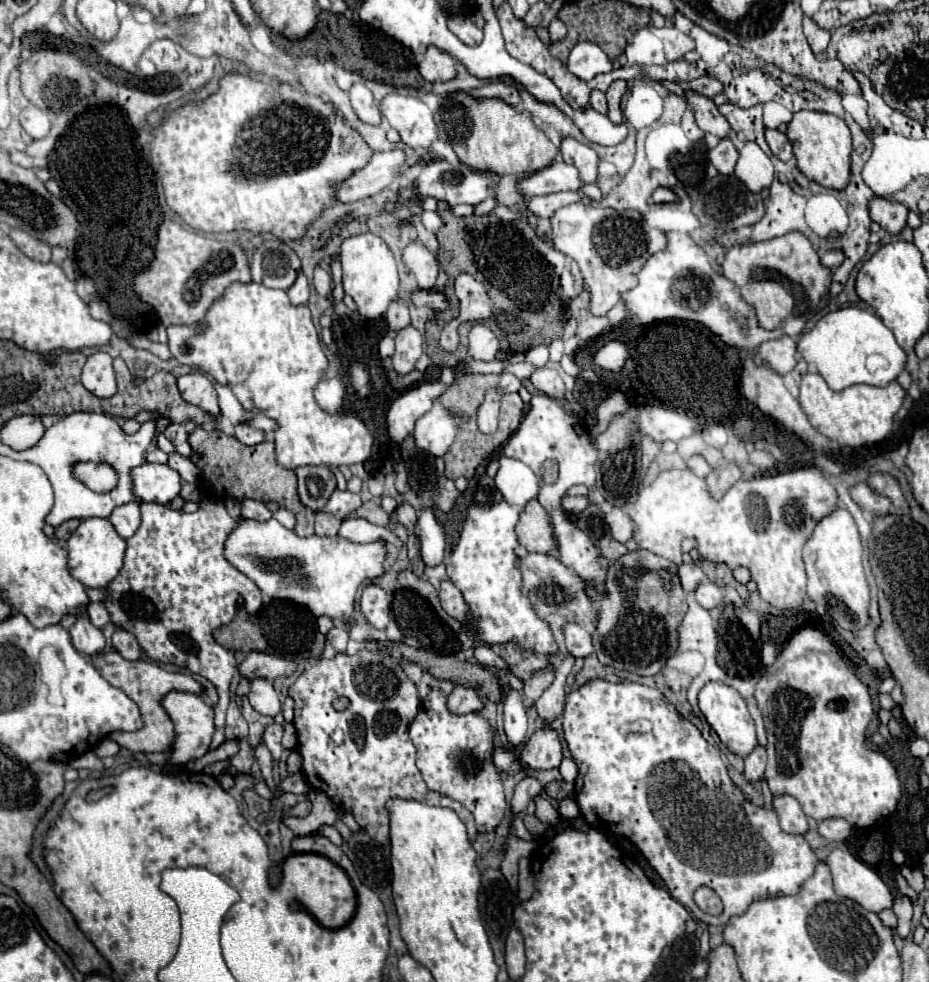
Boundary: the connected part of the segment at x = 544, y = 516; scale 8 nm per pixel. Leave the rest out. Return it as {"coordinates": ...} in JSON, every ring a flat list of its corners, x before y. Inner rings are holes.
{"coordinates":[[538,500,528,502,524,512,520,514,520,524,516,526,516,534,520,546,524,546,528,552,554,554,558,550,550,516,540,506]]}

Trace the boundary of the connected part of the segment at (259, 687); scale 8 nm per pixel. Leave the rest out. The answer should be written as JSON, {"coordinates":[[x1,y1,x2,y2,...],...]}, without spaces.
{"coordinates":[[254,680,248,700,252,708,264,716,276,716,280,712,280,700,270,680]]}

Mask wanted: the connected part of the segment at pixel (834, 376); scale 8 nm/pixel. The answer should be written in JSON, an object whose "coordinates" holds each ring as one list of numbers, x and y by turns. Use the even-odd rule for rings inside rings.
{"coordinates":[[856,306,822,316,812,330,802,334,798,350,808,364,816,364,818,374,832,390,844,390,854,384,888,386,906,366,906,352,898,346,892,330,878,316]]}

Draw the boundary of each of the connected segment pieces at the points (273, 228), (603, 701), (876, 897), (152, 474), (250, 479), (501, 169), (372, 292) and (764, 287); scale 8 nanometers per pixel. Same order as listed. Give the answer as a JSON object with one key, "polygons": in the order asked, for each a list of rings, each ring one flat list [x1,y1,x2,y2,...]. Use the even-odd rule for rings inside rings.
{"polygons":[[[228,74,220,82,218,92,212,94,204,104,186,104,184,108,174,110,164,122,162,122,162,110,158,110,148,116,148,122,150,122,152,134,154,134,150,154,152,154,152,162,158,168,160,182,162,182,162,188,166,194,166,202,190,228,202,230,202,232,232,232,232,230,250,230,254,234,270,232,284,242,302,238,304,232,308,230,310,222,316,216,320,216,322,210,332,206,332,188,336,188,336,184,340,184,340,180,344,180,344,176,348,176,348,172,352,172,352,168,362,168,372,156,372,152,368,152,368,144,364,144,362,136,354,128,344,124,344,120,340,118,340,114,336,112,336,108,332,104,328,104,320,98,302,94,288,84,274,86,274,84,258,82,244,74]],[[592,680,580,688,576,688,574,692,570,692,566,696,566,704,564,704,564,716,562,716,562,732,564,732,564,740,566,740,566,746,578,766,578,776,576,776,576,782,574,782,574,796,576,796,576,802,578,802,578,808,582,812,582,816,586,818,586,822,606,834,606,832,612,832,612,834,622,834,626,838,630,838,638,848,640,852,648,858,650,866,660,874,660,878,666,882,670,894,682,902,686,908,692,910,692,914,706,922,706,924,714,924,714,926,720,926,720,924,726,924,730,916,736,916,736,914,744,914,748,910,748,906,756,900,764,900,764,898,772,898,772,896,780,896,780,894,796,894,800,890,800,884,812,876,818,860,812,852,812,848,808,846,806,838,804,836,792,836,792,834,786,834,780,824,778,824,778,816,774,810,766,810,762,806,752,806,744,794,734,786,734,782,730,780,728,772,726,772,726,764,722,762,720,758,720,750,716,746,710,746,700,730,686,718,682,718,676,710,676,706,672,702,668,702,664,698,664,694,656,688,650,688,650,686,644,686,644,684,638,684,638,682,620,682,620,684,612,684,608,680],[700,886,710,886,720,898,722,898,722,904,724,904,724,912,720,916,712,916,712,914,706,914,702,912,694,900,692,900,692,894,696,888]],[[834,848,824,860,832,872,834,892,858,902,870,912,890,909,894,897,880,876,862,860,854,858,848,848]],[[148,464,134,468,132,492,138,502,156,502,168,504,180,494,180,474,164,464]],[[196,428,188,444,192,446,190,460,198,466,202,474,202,484,210,488,220,500,236,498,236,500,260,500,260,502,276,502,278,506,290,510,296,516,294,532,298,536,312,536,314,534,314,516,310,508,300,504,300,498,296,494,296,474,292,470,280,468,274,454,274,442,266,440,258,446,244,446,234,436,226,436,220,430,204,430]],[[454,92,448,96,448,100,442,102,438,132,440,138,454,148,458,158,468,168,500,176,500,180,492,184,496,200,516,214,522,214,524,220,530,222,538,234,548,234,550,238,550,220,538,218,526,210,526,196,520,192,518,182,538,170,548,168,554,162,558,150,546,138,546,134,534,126,532,118,526,112,516,112,500,98,474,100,466,92]],[[358,234,358,236,346,238,342,242,340,262,342,262,344,292,352,296,360,318,380,320,386,314,388,306,398,298,398,292,400,292,396,262,386,242,378,238,376,234]],[[774,280,748,282,740,288,740,294,756,308,760,326,768,330,774,330,784,318,792,314,794,308,792,296,782,288,782,284]]]}

